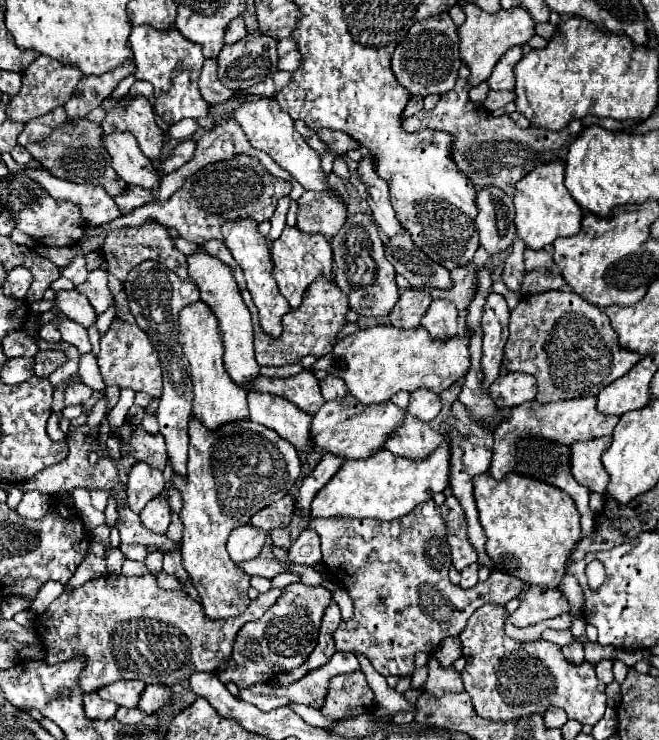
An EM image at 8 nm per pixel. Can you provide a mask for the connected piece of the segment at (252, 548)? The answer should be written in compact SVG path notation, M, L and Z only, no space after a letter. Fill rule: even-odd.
M242 525L230 533L228 539L228 553L234 563L250 561L258 557L260 549L264 547L266 533L262 529L254 529L252 525Z

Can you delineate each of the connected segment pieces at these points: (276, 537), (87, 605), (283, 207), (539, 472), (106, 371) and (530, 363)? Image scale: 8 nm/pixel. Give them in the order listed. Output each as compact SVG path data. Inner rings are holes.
M276 527L270 531L270 539L272 539L272 545L278 545L282 549L290 549L290 535L288 535L288 529L286 527Z
M102 575L96 577L82 587L76 587L72 593L62 593L50 607L36 617L34 631L42 639L46 647L46 663L54 665L60 661L68 661L76 655L86 655L86 667L80 677L80 687L84 693L96 693L98 689L116 683L120 679L140 679L146 685L162 683L172 685L178 681L190 679L192 673L198 671L214 671L226 657L232 653L234 637L246 621L260 619L264 611L268 611L276 599L282 595L282 589L270 589L258 599L250 601L248 609L226 621L210 621L198 601L180 591L160 589L154 581L154 575L144 577L124 577L124 575Z
M282 197L278 201L278 207L270 219L272 223L272 229L268 233L268 241L276 241L280 235L282 235L282 229L286 227L286 211L288 211L288 205L290 205L290 199L288 197Z
M524 437L524 439L518 441L516 467L514 467L514 471L520 473L520 475L524 475L524 477L534 477L534 479L546 481L548 485L554 485L554 487L566 491L574 499L576 509L580 513L582 535L584 533L590 533L590 527L594 523L592 521L594 519L594 513L588 507L590 491L586 487L582 487L578 481L574 481L574 477L572 477L572 471L570 471L570 447L568 445L560 445L560 443L554 443L554 441L546 441L542 437Z
M114 319L110 331L100 339L100 353L98 353L98 367L106 385L118 387L132 387L134 391L144 391L152 397L160 397L162 391L162 369L158 353L154 351L150 339L138 325L128 325L122 319Z
M546 291L520 299L512 309L504 365L510 371L536 377L538 403L598 395L606 385L626 375L642 357L640 353L622 349L608 315L576 293Z

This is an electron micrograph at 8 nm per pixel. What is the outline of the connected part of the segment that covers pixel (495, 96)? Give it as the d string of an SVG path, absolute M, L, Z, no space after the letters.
M490 91L484 107L486 107L488 111L496 111L496 109L506 107L506 105L508 105L510 101L514 101L514 99L516 99L516 93L514 93L514 91Z

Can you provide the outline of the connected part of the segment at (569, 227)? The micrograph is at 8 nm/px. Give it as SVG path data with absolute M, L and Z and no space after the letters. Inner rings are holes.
M556 159L546 165L538 165L516 183L514 207L516 207L514 219L516 235L524 239L526 247L530 249L542 249L552 245L558 237L576 235L580 231L580 223L584 217L582 207L578 207L578 203L564 185L564 163Z

